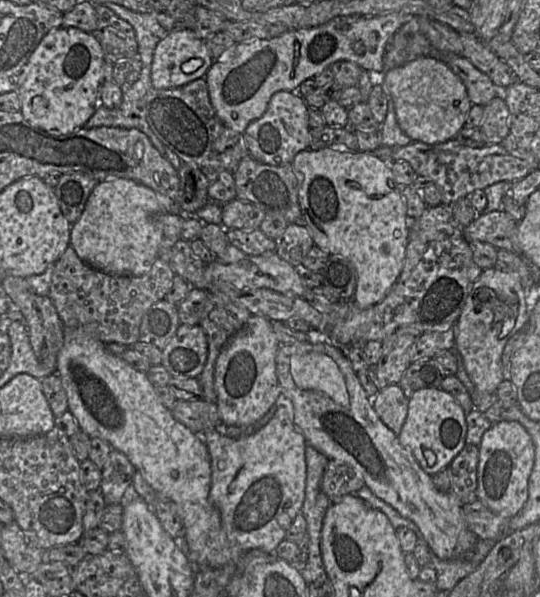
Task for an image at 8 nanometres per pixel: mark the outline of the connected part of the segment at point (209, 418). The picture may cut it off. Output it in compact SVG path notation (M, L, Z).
M177 399L171 409L172 415L193 433L206 429L221 429L221 422L216 402L199 399L184 401Z

